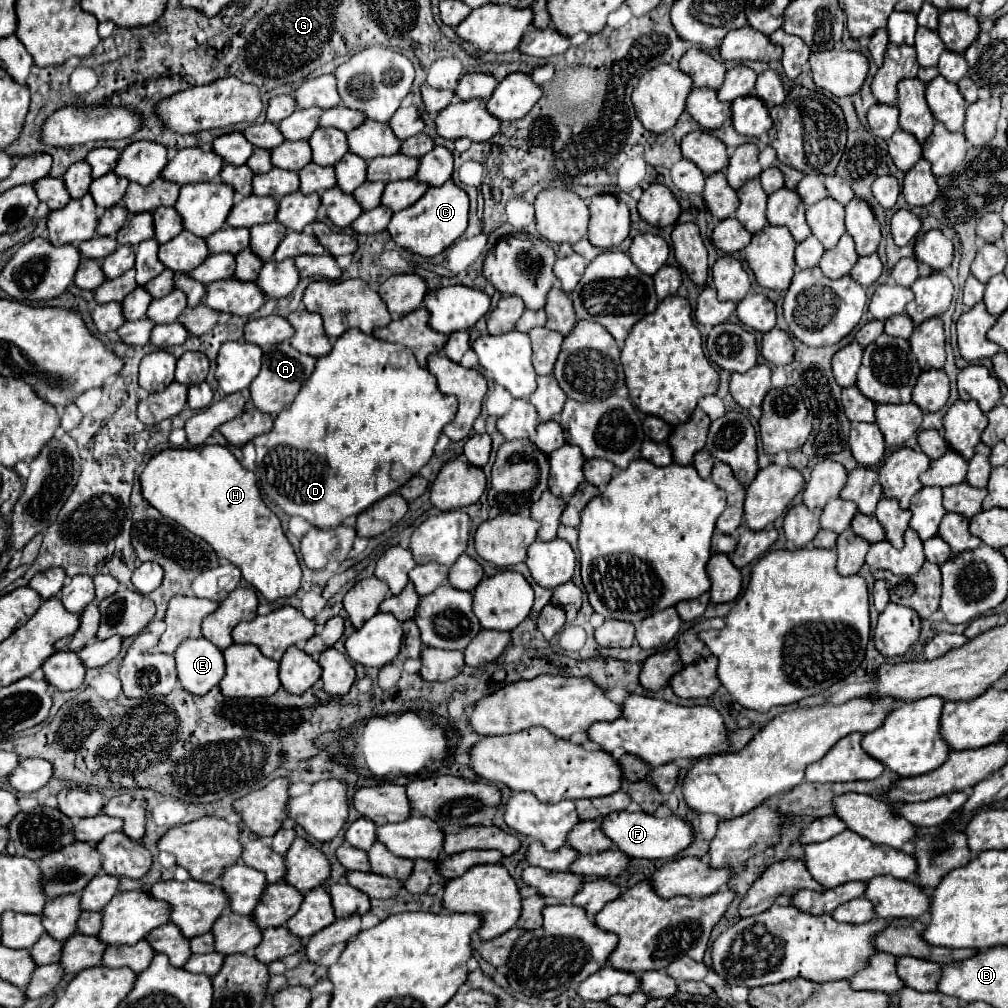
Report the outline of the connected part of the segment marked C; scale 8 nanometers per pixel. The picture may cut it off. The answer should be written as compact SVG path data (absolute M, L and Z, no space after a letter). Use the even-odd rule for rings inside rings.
M451 179L441 187L429 187L419 203L407 207L407 211L399 211L391 217L387 231L391 239L421 257L435 257L449 249L455 239L459 239L467 229L467 213L469 213L469 197L463 189L459 189Z

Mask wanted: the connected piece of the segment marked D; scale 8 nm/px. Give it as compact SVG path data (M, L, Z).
M347 329L333 345L333 351L329 355L323 355L317 359L315 371L311 373L311 377L307 379L307 383L301 387L299 395L295 397L293 405L279 413L273 425L273 431L267 435L259 435L253 439L255 449L257 449L257 477L261 481L263 491L273 497L273 501L287 513L287 515L301 515L303 519L307 519L311 525L315 527L337 527L341 525L347 517L351 515L359 515L361 511L365 511L367 507L371 507L373 503L377 503L379 499L395 493L403 483L407 483L411 477L415 477L419 473L419 469L429 463L431 455L433 455L433 447L443 431L443 427L453 421L457 413L457 397L455 395L445 395L439 391L437 387L437 379L423 367L419 367L415 355L403 347L403 345L395 345L395 343L387 343L381 339L375 339L373 335L365 335L359 329Z

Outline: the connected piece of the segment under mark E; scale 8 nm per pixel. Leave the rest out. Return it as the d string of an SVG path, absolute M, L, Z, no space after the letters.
M205 637L185 639L175 651L175 661L179 681L195 695L205 695L225 675L223 651Z

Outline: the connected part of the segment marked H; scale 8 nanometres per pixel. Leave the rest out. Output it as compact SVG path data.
M201 445L191 449L165 449L147 463L141 475L141 489L143 497L155 509L159 509L159 513L177 521L193 535L205 539L215 549L217 557L225 557L227 561L237 565L243 579L251 583L267 601L273 603L279 597L291 597L293 593L297 593L301 581L297 555L287 541L277 515L263 503L253 471L245 469L227 447Z

